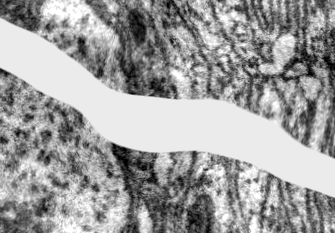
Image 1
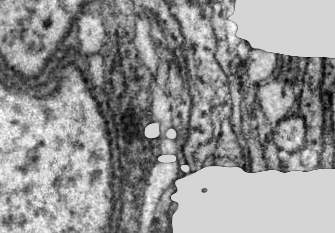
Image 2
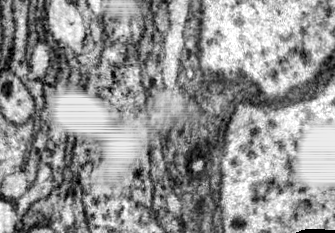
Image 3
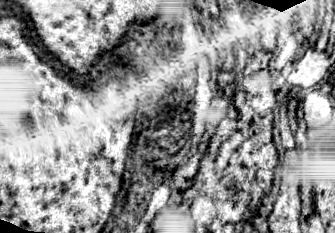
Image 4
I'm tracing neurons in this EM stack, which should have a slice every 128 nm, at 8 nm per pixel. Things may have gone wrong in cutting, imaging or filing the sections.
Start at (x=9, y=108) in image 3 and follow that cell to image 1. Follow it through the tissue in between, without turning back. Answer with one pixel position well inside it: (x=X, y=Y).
(x=299, y=68)

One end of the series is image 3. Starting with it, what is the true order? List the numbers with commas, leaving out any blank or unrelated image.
3, 4, 2, 1

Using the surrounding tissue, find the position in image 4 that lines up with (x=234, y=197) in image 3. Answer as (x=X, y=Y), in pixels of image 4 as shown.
(x=99, y=181)

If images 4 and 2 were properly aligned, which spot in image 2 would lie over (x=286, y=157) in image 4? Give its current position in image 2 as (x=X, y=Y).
(x=253, y=145)

